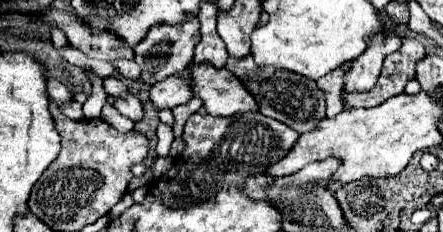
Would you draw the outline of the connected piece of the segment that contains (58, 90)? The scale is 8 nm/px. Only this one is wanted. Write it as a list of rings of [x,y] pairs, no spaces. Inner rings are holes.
[[[46,78],[46,88],[48,88],[48,94],[56,100],[56,104],[68,102],[68,100],[72,98],[70,90],[68,90],[62,82],[58,82],[58,80],[54,80],[54,78]]]

